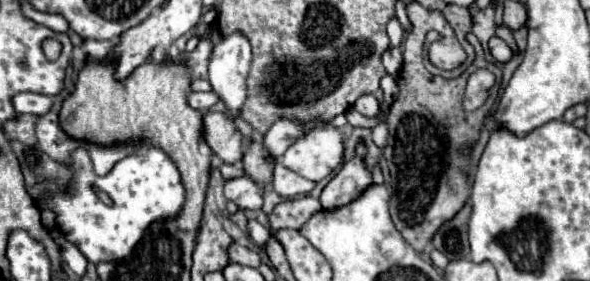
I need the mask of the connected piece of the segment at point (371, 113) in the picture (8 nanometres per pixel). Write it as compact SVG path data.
M362 95L362 97L354 103L354 107L356 107L356 111L360 111L360 113L366 115L366 117L376 117L378 111L380 111L378 101L374 99L374 95Z

